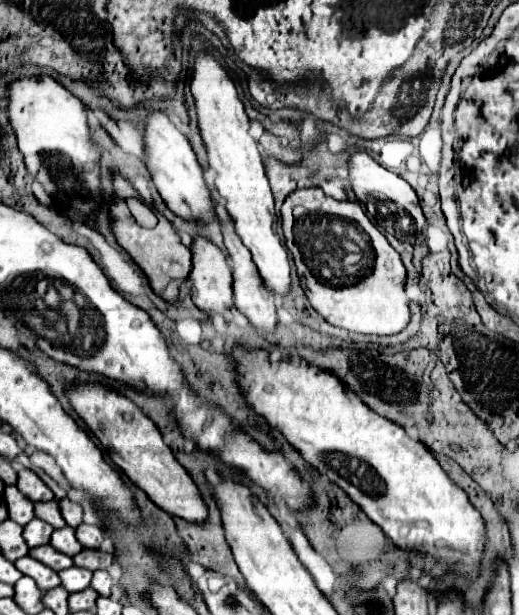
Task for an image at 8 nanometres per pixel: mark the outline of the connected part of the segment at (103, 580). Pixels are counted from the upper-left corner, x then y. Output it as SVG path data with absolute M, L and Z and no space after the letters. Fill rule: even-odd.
M95 571L95 573L93 573L91 587L93 587L101 597L109 597L109 595L111 595L113 581L111 581L111 577L109 577L107 571Z

